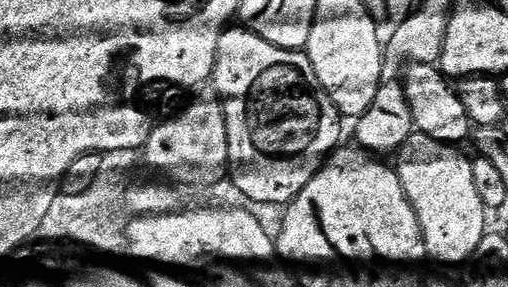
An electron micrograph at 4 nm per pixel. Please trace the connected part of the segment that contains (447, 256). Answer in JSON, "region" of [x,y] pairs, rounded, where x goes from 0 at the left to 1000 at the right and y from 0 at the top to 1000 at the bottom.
{"region":[[[815,456],[789,509],[789,564],[778,575],[793,666],[825,763],[839,885],[868,923],[900,930],[913,927],[959,808],[959,732],[935,666],[929,557],[904,523]]]}

